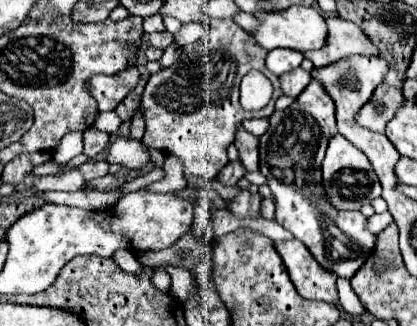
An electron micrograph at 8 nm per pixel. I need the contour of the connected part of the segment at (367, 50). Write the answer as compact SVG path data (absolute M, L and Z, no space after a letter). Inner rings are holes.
M325 16L325 22L327 22L325 46L319 50L303 52L303 56L309 58L315 64L315 68L333 64L335 60L349 54L375 54L375 56L379 54L357 24L351 24L349 20L343 20L339 16Z

